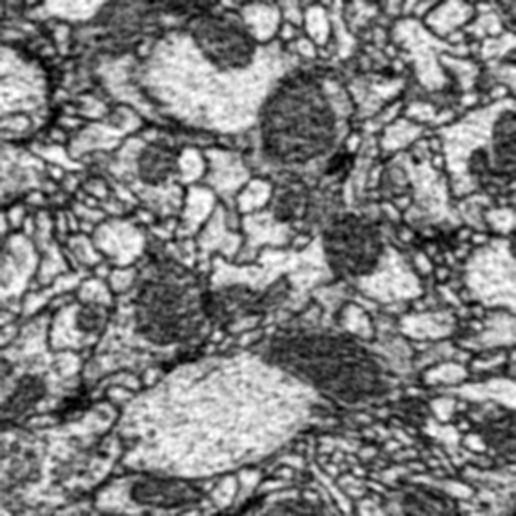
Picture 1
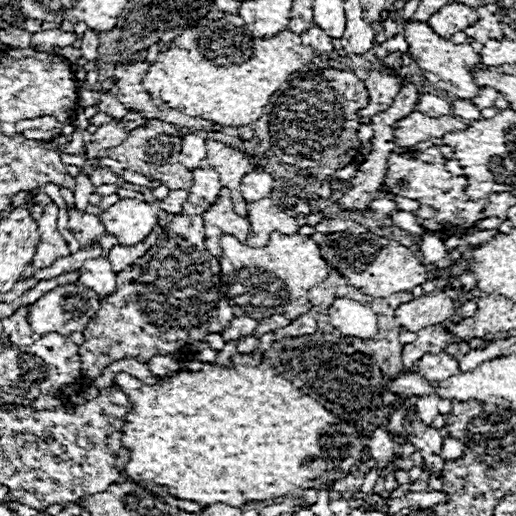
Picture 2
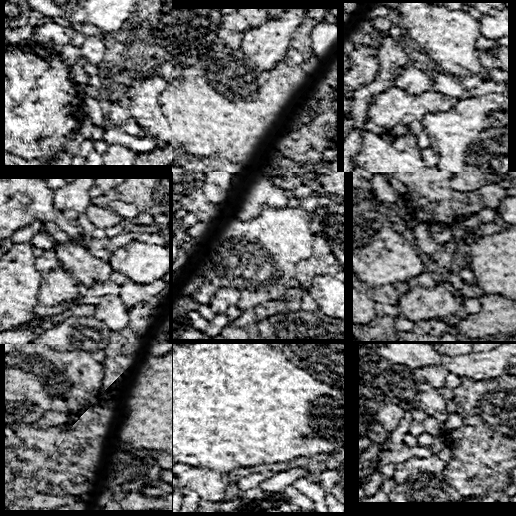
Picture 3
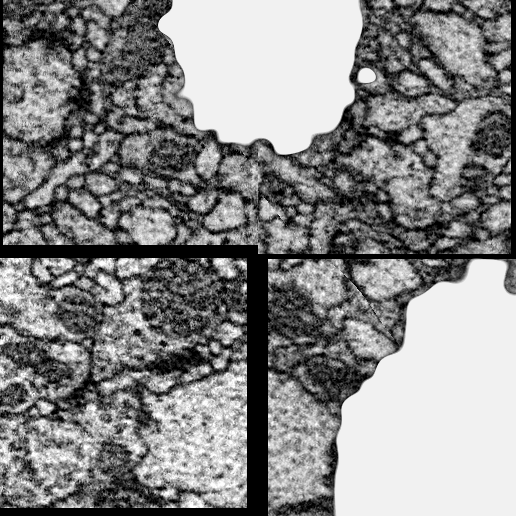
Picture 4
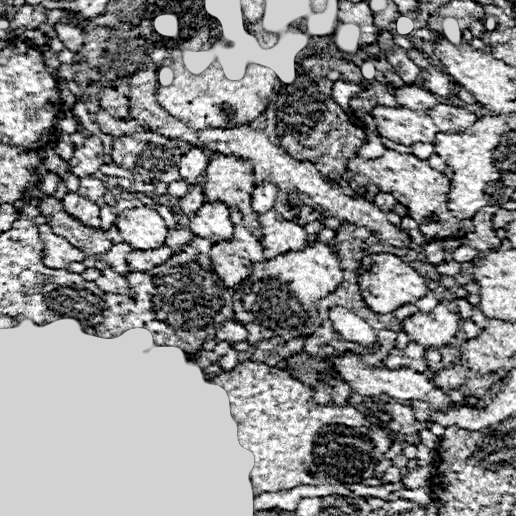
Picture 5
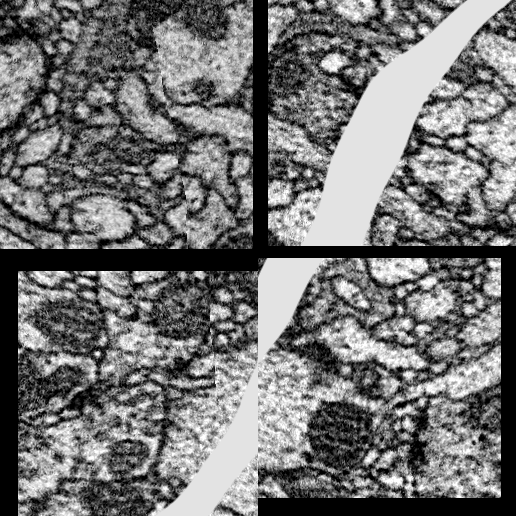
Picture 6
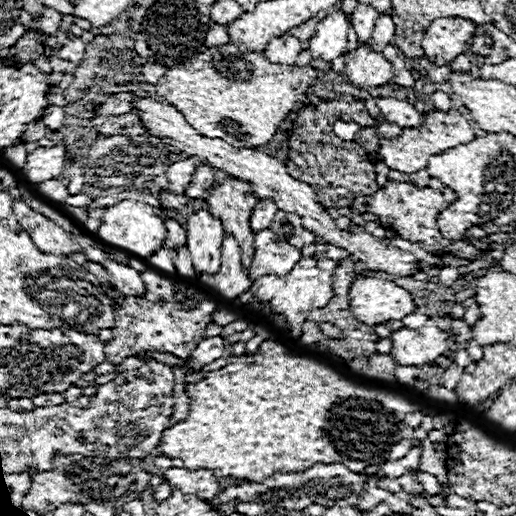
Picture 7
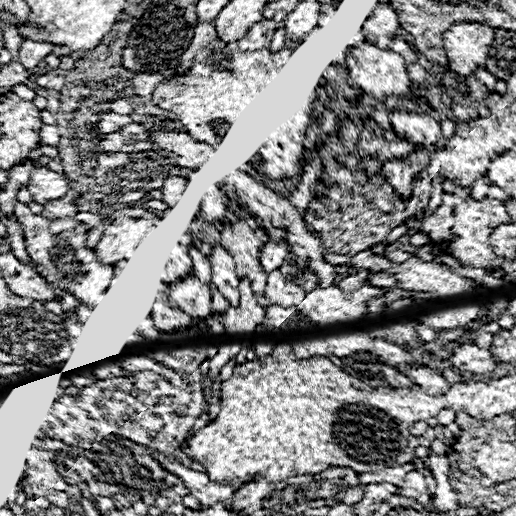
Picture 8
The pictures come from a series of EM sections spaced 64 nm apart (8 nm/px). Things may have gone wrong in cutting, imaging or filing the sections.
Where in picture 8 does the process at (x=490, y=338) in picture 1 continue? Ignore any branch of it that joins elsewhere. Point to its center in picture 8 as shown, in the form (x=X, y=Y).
(x=509, y=347)

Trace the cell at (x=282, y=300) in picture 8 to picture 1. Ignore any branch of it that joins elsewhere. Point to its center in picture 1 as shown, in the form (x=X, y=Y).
(x=263, y=230)

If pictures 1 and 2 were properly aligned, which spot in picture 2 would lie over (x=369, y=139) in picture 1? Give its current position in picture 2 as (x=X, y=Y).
(x=384, y=133)

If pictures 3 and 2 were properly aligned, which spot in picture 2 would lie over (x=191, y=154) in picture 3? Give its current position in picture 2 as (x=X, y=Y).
(x=179, y=116)

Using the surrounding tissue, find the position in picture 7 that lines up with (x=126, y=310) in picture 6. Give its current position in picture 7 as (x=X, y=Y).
(x=132, y=286)

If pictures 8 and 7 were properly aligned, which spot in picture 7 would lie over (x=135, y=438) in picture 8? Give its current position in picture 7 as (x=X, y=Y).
(x=109, y=448)

